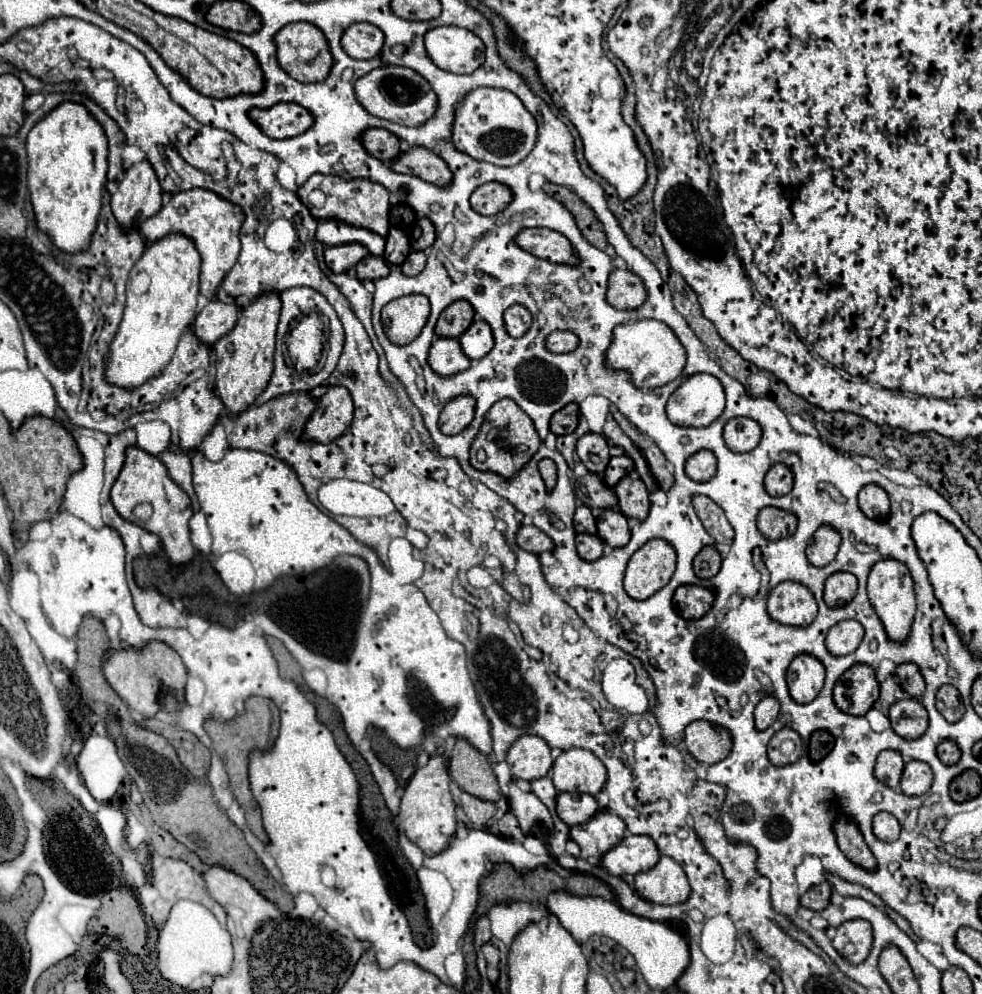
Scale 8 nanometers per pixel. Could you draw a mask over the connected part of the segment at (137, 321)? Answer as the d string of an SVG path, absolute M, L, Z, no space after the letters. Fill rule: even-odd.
M170 234L164 236L158 242L152 242L146 246L142 258L136 262L136 266L130 272L130 278L126 286L126 308L124 316L120 320L118 332L114 334L108 354L106 354L106 366L104 366L104 380L112 386L134 390L148 382L154 376L160 376L166 364L170 362L180 336L184 330L194 322L196 316L196 300L198 300L198 278L200 278L200 254L194 246L194 242L182 234ZM139 273L146 274L152 278L152 284L146 294L136 294L130 289L130 281Z

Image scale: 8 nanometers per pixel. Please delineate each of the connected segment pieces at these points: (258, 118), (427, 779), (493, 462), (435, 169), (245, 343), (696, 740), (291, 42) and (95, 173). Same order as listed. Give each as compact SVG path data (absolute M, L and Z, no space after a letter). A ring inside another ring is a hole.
M280 102L272 108L250 108L248 116L258 124L258 128L270 138L292 138L306 132L314 118L312 114L292 102Z
M442 754L432 756L430 762L424 768L416 770L416 774L410 778L408 786L404 788L398 820L410 842L414 842L426 856L436 856L442 850L446 850L452 836L456 834L458 824L456 824L456 804L448 788L448 772Z
M504 398L500 402L496 402L488 414L484 416L484 424L478 432L478 436L474 438L472 446L470 446L470 464L480 470L480 472L492 472L492 474L498 474L502 476L504 480L510 480L514 474L518 474L526 462L538 452L542 440L538 438L536 434L536 428L532 424L532 420L528 418L528 414L524 414L518 404L510 398ZM486 428L486 430L484 430ZM490 428L498 428L498 434L492 442L486 440L488 436L488 430ZM524 460L524 462L522 462Z
M412 148L408 152L398 154L390 168L400 174L418 176L436 186L446 186L452 178L446 162L442 162L442 158L438 158L438 154L428 148Z
M270 294L270 298L258 298L258 302L252 302L250 306L240 310L240 318L230 334L220 338L214 344L216 352L216 394L222 400L226 412L230 416L236 416L244 412L248 406L254 404L254 400L262 394L262 390L268 386L268 380L272 376L272 358L274 358L274 336L278 326L278 310L280 302L276 294ZM226 344L234 346L234 352L226 352Z
M692 722L684 730L684 744L688 752L702 764L716 764L730 754L732 738L722 726L710 722Z
M294 22L294 24L286 24L284 28L280 28L274 34L274 44L276 44L276 56L278 56L278 64L280 68L292 76L298 82L322 82L330 68L332 68L332 56L328 50L328 42L324 38L324 34L308 22Z
M62 102L30 130L26 138L26 150L28 189L36 226L50 236L58 250L66 254L84 252L90 246L98 224L108 170L102 126L98 126L98 122L86 114L82 104Z

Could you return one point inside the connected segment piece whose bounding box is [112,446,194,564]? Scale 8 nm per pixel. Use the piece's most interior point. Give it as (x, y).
(144, 478)

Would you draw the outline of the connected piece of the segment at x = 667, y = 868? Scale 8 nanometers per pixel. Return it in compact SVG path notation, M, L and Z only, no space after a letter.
M660 856L656 866L636 874L634 888L654 904L680 904L690 896L690 884L682 866L668 856Z

